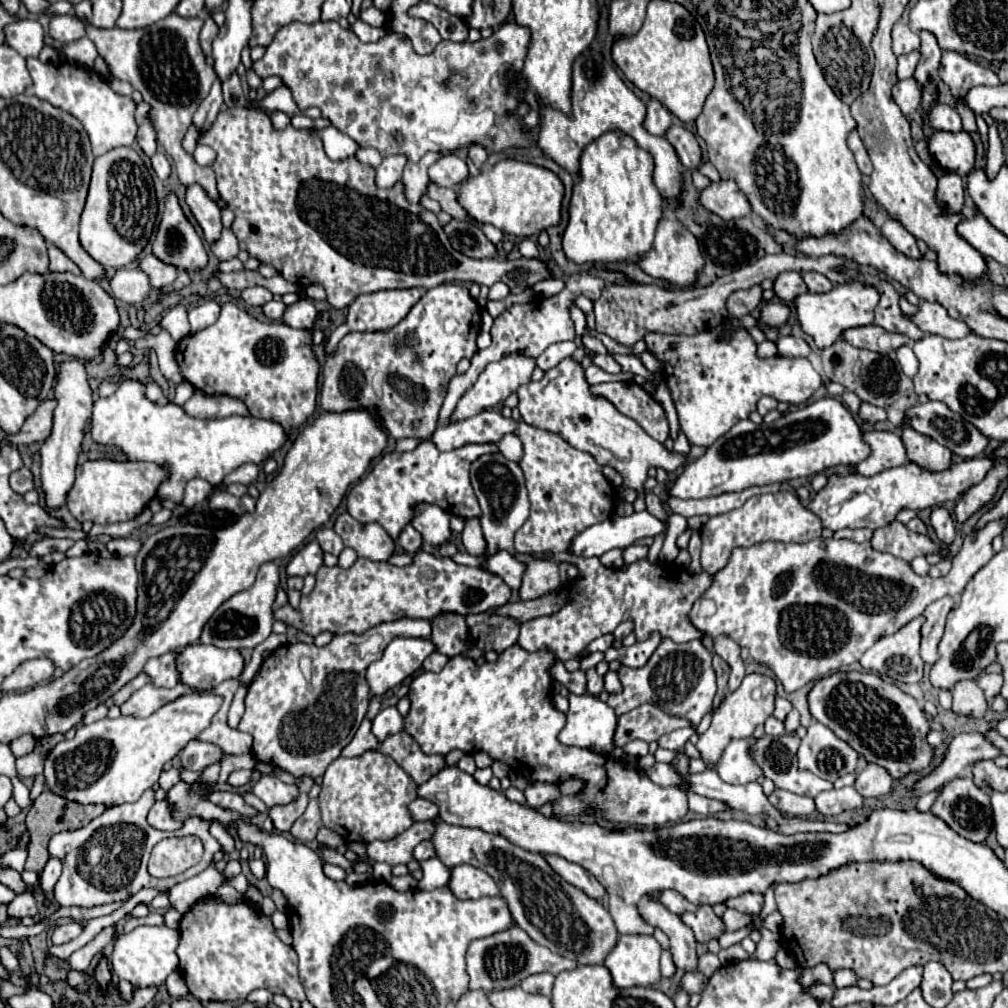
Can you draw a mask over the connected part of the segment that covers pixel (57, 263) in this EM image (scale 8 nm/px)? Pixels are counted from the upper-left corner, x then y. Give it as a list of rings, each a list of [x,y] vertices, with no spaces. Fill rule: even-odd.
[[[48,245],[48,257],[50,257],[50,271],[70,271],[74,275],[80,275],[76,263],[72,263],[58,247]]]

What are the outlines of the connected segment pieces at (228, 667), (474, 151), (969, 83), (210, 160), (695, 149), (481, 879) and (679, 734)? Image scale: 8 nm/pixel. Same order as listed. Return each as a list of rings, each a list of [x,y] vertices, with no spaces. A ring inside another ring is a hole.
[[[192,643],[178,653],[180,681],[192,689],[212,689],[226,679],[240,677],[244,659],[236,649]]]
[[[470,145],[470,149],[468,149],[468,157],[470,157],[472,163],[480,169],[480,167],[486,163],[488,153],[486,153],[486,149],[484,149],[482,145]]]
[[[956,51],[943,52],[938,76],[952,89],[954,97],[964,97],[966,91],[976,85],[998,85],[1000,83],[998,75],[992,69],[978,65]]]
[[[198,145],[196,151],[194,151],[194,161],[196,161],[198,165],[214,165],[216,155],[212,155],[212,149],[210,149],[210,147]]]
[[[672,125],[666,133],[666,139],[674,145],[680,161],[684,167],[688,169],[698,169],[702,165],[702,157],[700,157],[700,145],[696,141],[696,137],[684,129],[684,127],[676,127]]]
[[[460,865],[452,869],[450,889],[460,899],[480,899],[480,897],[496,897],[500,895],[498,883],[482,869],[472,865]]]
[[[686,727],[686,729],[676,729],[672,733],[668,733],[666,737],[660,737],[658,739],[658,745],[662,749],[682,749],[684,743],[692,737],[694,733],[694,727]]]

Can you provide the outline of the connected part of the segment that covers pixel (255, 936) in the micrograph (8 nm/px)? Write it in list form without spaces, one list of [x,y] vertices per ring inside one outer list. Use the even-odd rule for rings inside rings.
[[[216,897],[198,901],[180,921],[180,945],[178,945],[180,969],[184,973],[190,995],[200,1001],[246,1001],[246,995],[254,989],[270,989],[272,993],[284,993],[290,999],[304,1001],[304,987],[298,979],[298,955],[290,945],[284,945],[274,935],[274,925],[268,915],[258,913],[248,901],[226,905]]]

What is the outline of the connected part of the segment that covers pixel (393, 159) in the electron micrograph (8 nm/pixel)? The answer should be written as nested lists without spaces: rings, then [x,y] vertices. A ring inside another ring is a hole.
[[[390,155],[386,157],[380,167],[376,169],[376,185],[380,189],[390,189],[402,179],[402,169],[406,165],[404,155]]]

